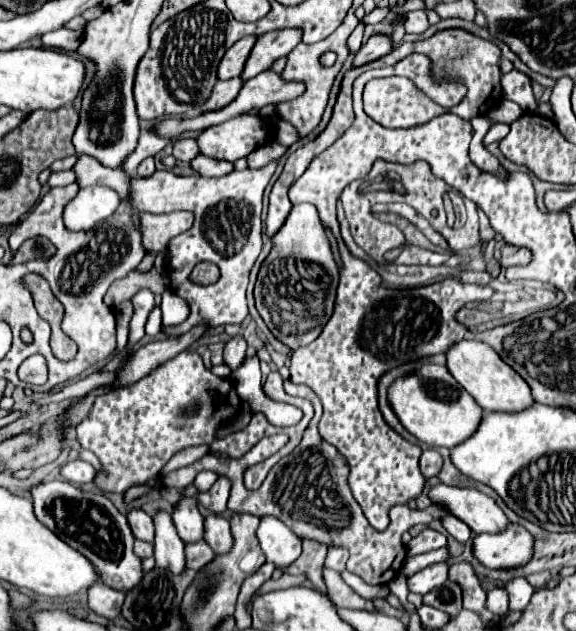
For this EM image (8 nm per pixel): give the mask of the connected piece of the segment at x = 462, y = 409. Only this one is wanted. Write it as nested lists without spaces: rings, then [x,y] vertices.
[[[424,364],[414,374],[398,378],[388,390],[388,400],[402,426],[428,446],[454,448],[462,444],[478,430],[484,416],[484,410],[472,400],[472,396],[452,380],[448,368],[436,364]]]

